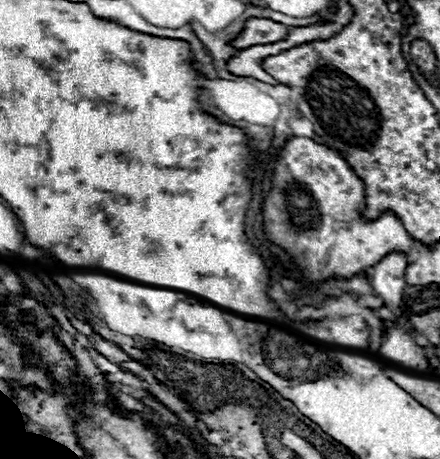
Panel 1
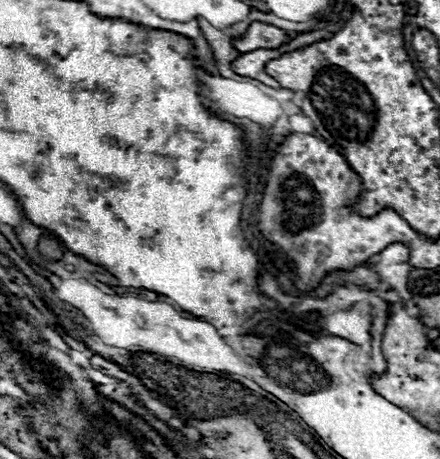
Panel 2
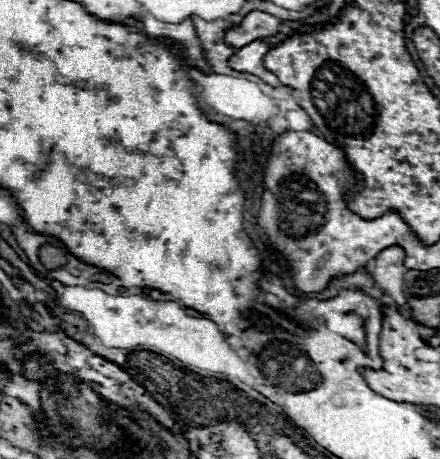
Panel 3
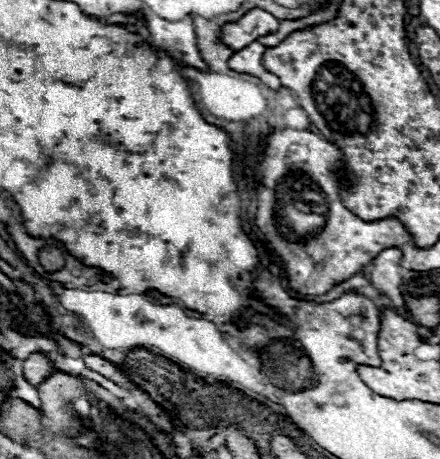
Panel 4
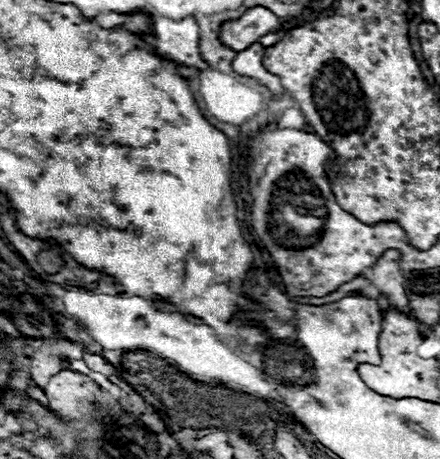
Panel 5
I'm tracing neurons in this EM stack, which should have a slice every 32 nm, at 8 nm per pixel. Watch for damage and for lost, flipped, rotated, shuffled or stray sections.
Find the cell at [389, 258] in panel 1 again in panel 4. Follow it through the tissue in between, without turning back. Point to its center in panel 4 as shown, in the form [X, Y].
[384, 273]

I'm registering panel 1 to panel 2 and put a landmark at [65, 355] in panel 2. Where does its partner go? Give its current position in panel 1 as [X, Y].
[69, 338]

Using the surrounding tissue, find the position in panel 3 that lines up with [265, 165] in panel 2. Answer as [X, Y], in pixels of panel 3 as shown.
[265, 169]

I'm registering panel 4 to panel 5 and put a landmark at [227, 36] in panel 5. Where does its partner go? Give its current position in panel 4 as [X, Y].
[224, 35]

